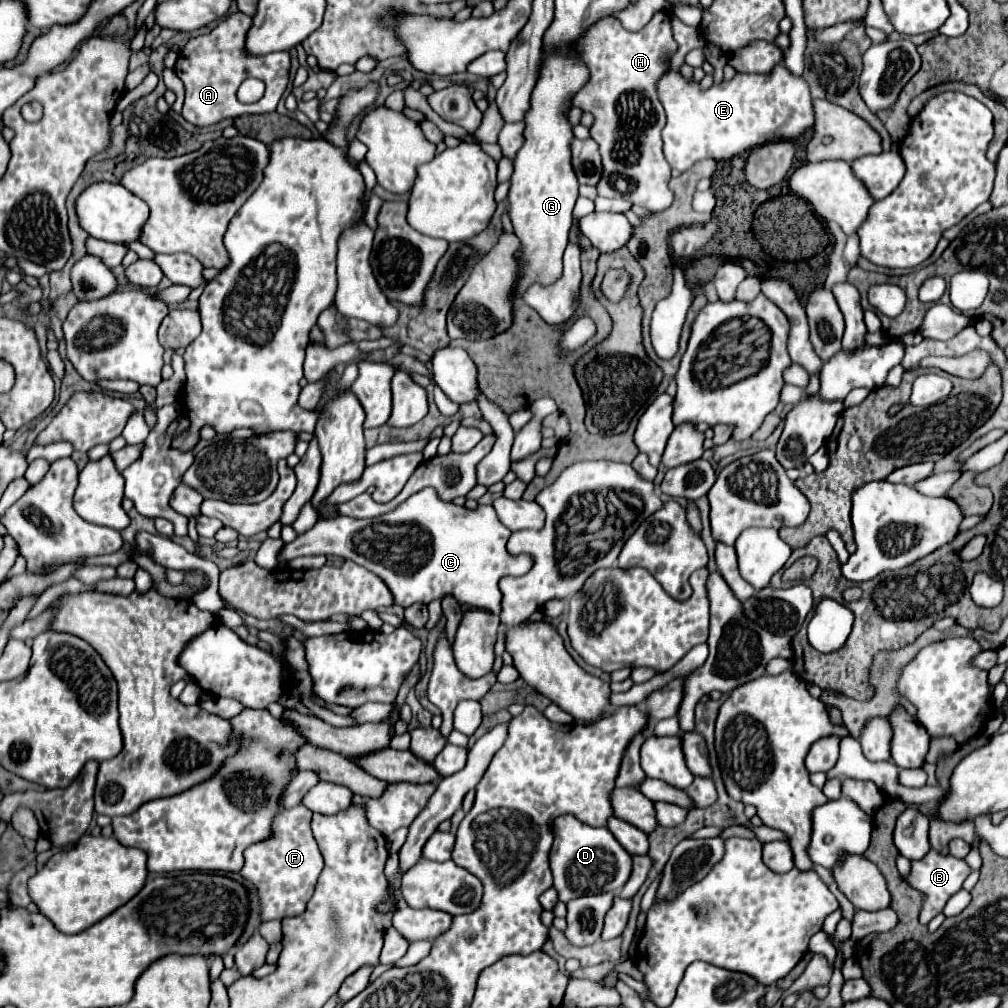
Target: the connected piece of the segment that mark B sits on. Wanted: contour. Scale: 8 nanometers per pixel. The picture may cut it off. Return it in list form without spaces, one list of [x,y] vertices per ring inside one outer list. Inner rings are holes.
[[[931,848],[921,860],[913,860],[911,862],[911,870],[909,874],[903,878],[907,880],[907,884],[915,890],[919,890],[925,898],[923,898],[923,906],[921,906],[921,912],[919,912],[919,922],[921,924],[927,924],[929,920],[933,920],[937,914],[943,912],[947,900],[961,890],[961,884],[965,882],[965,878],[971,874],[971,868],[967,866],[965,860],[959,860],[959,858],[953,858],[949,854],[941,854],[937,852],[935,848]],[[913,868],[915,868],[915,874],[913,874]]]

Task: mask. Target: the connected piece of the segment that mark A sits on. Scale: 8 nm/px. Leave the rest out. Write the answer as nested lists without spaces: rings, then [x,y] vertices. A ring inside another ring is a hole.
[[[231,12],[221,20],[209,34],[195,36],[179,52],[175,62],[175,74],[185,84],[185,104],[183,116],[195,126],[209,126],[223,118],[235,118],[241,114],[267,114],[273,112],[281,100],[289,82],[289,52],[273,52],[261,58],[251,58],[243,54],[243,40],[251,18],[243,12]],[[245,78],[259,78],[265,82],[265,94],[255,104],[241,104],[237,100],[237,88]]]

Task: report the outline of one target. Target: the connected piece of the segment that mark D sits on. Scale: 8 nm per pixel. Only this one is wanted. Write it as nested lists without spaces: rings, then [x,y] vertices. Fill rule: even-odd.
[[[571,814],[553,820],[553,846],[549,852],[549,866],[553,872],[553,888],[561,902],[569,902],[587,894],[617,892],[631,876],[631,856],[611,836],[607,828],[593,828]]]

